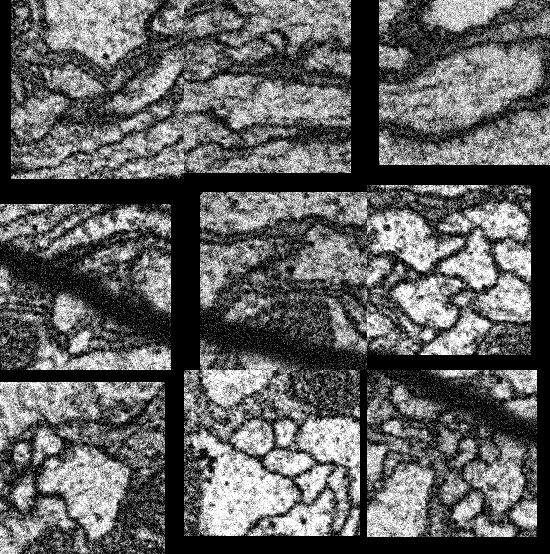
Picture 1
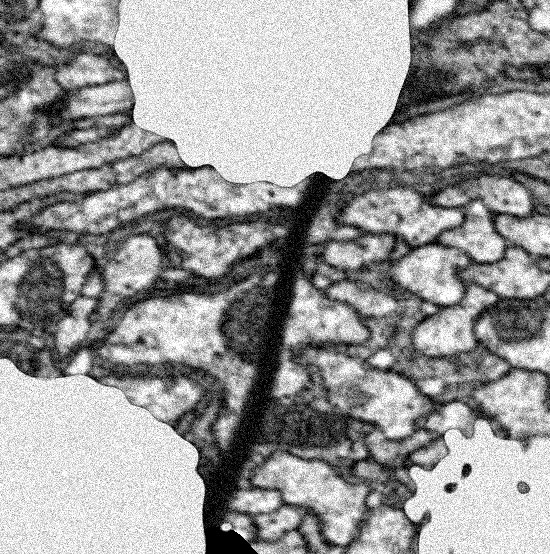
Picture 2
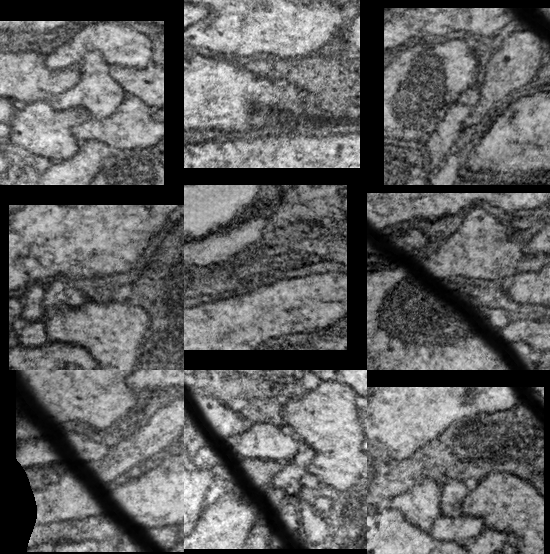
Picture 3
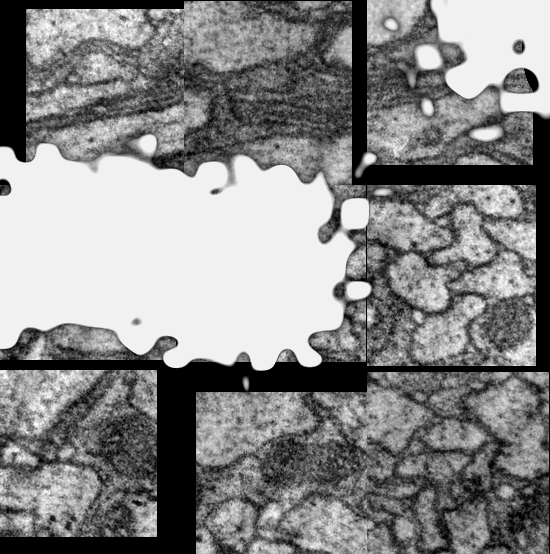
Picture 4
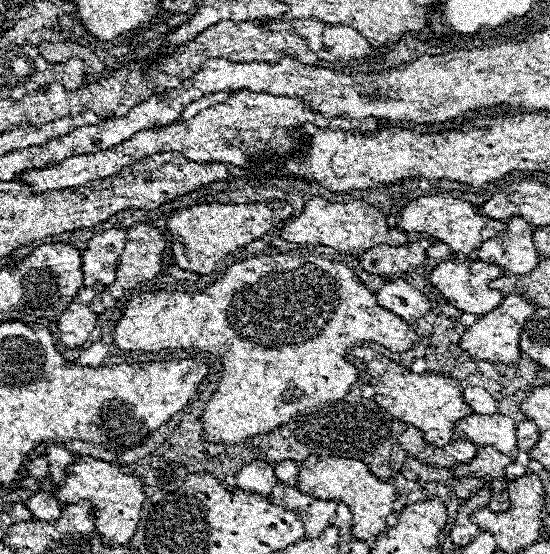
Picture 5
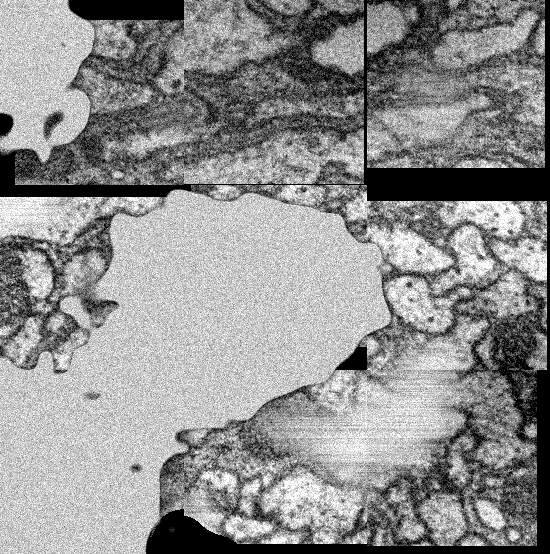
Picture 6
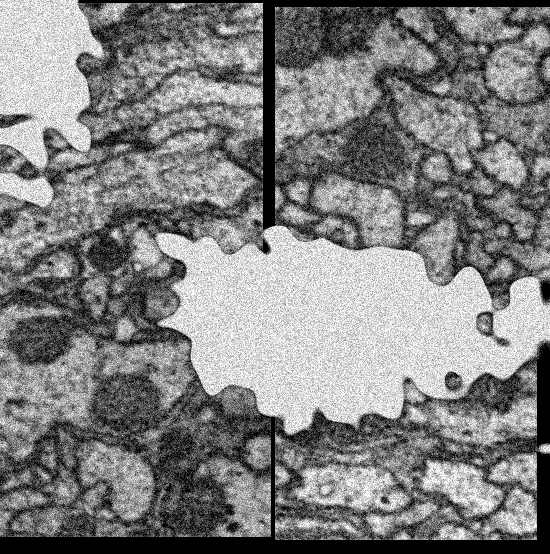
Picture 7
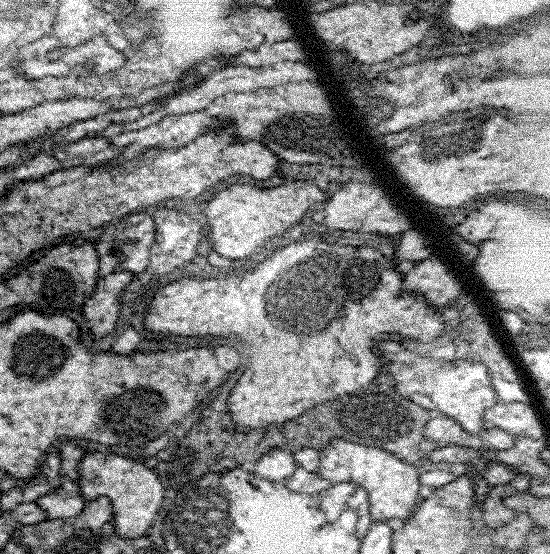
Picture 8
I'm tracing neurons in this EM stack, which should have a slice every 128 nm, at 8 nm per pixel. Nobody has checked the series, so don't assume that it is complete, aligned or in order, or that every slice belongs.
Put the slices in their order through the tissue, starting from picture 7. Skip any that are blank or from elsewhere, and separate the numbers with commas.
7, 8, 5, 1, 2, 3, 4, 6

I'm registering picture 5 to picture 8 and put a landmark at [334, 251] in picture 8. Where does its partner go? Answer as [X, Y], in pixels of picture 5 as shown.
[316, 262]

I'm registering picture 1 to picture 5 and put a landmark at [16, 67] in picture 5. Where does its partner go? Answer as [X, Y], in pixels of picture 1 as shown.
[15, 86]

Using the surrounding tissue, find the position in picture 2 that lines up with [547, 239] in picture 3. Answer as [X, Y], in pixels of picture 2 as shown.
[346, 212]

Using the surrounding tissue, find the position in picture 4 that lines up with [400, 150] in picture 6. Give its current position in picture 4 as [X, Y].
[388, 147]

